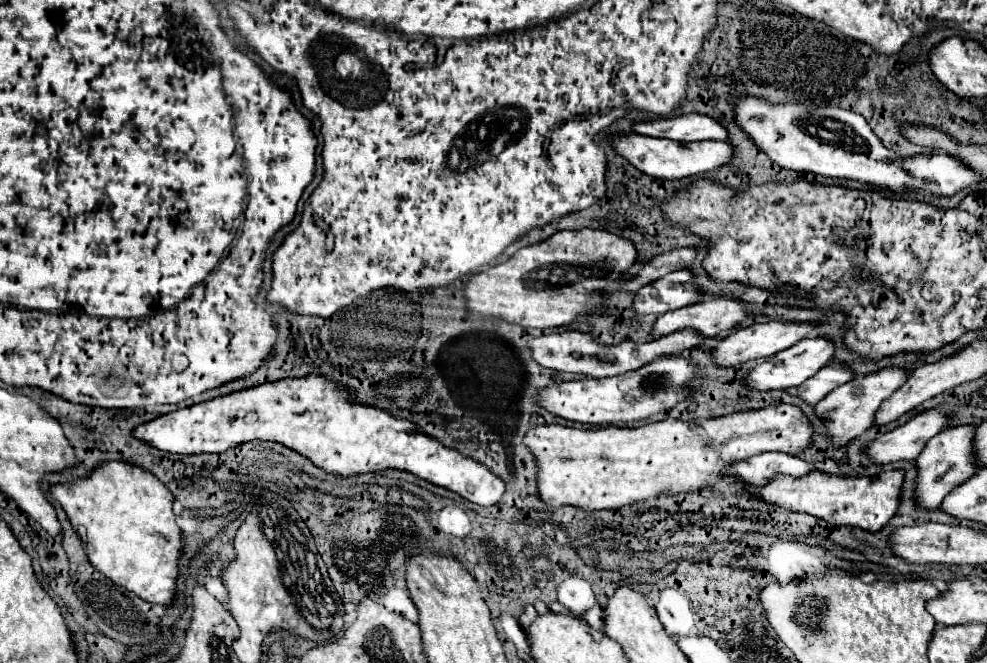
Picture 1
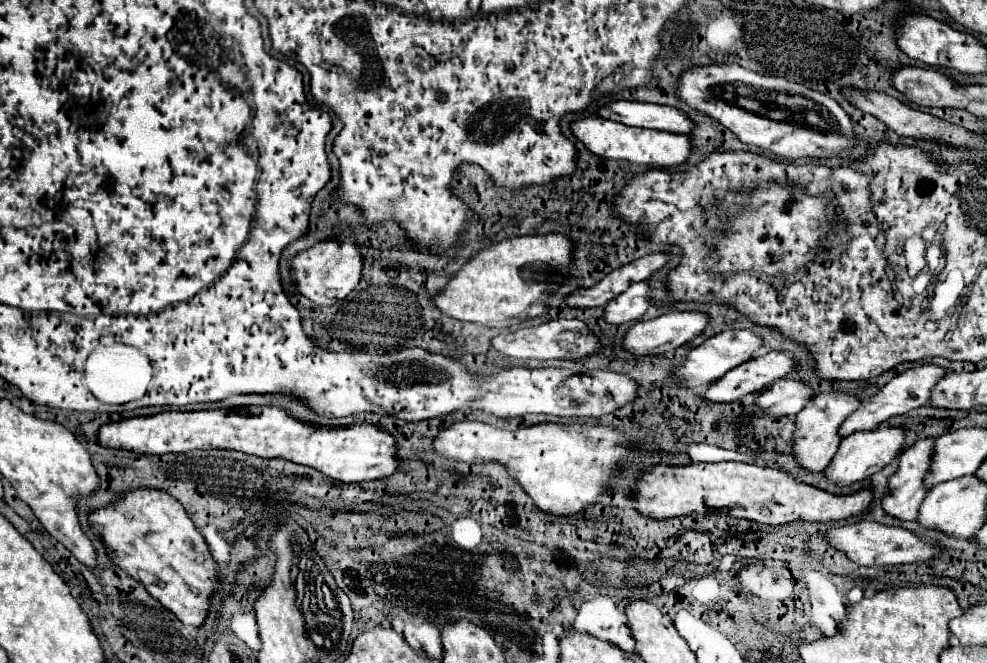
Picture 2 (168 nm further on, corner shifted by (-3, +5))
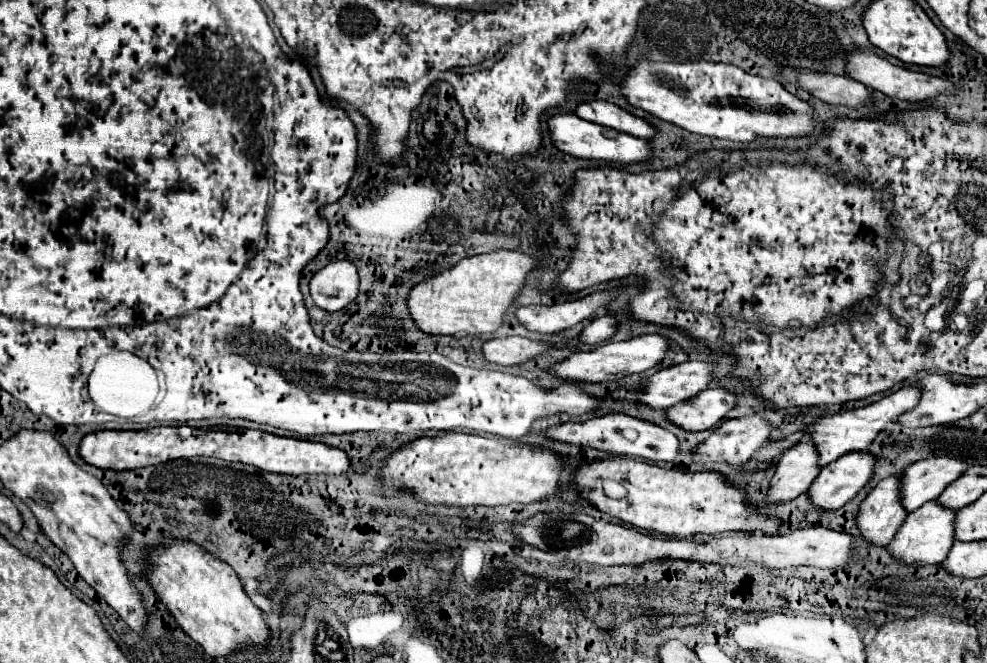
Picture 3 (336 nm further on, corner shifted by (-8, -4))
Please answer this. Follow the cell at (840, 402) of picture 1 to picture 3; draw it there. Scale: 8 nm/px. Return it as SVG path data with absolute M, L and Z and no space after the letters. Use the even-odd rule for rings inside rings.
M809 437L787 449L777 463L765 501L769 505L781 505L805 493L813 479L819 475L817 459L819 455Z

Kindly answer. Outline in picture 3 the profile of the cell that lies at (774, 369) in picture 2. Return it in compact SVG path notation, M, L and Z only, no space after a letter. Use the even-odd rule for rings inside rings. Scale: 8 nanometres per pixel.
M709 387L703 393L665 409L667 421L683 431L705 431L715 427L727 411L735 407L737 397L721 387Z

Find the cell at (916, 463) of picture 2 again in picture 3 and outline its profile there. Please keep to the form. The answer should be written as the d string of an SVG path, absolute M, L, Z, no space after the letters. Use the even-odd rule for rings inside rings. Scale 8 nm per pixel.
M899 477L879 481L859 505L855 525L861 537L871 545L885 547L907 517L899 501L899 483Z

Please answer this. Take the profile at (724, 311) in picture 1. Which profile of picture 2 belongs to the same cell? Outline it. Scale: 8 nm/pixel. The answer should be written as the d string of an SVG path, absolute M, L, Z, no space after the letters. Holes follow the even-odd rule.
M666 312L654 320L636 322L626 332L624 346L640 356L664 354L700 336L708 324L710 314L706 312Z

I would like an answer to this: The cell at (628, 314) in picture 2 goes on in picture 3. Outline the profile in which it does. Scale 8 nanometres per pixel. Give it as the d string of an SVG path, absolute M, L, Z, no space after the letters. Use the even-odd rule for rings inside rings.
M601 315L583 327L583 331L579 333L579 341L585 345L597 345L607 341L615 331L617 331L615 319L611 315Z

